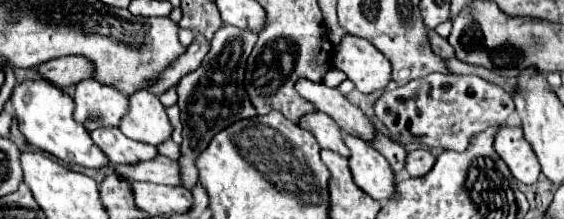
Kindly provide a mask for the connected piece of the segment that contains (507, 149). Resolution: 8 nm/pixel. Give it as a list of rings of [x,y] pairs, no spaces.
[[[502,126],[502,130],[496,134],[494,148],[518,182],[534,184],[540,178],[538,160],[534,158],[534,150],[524,138],[520,126]]]

